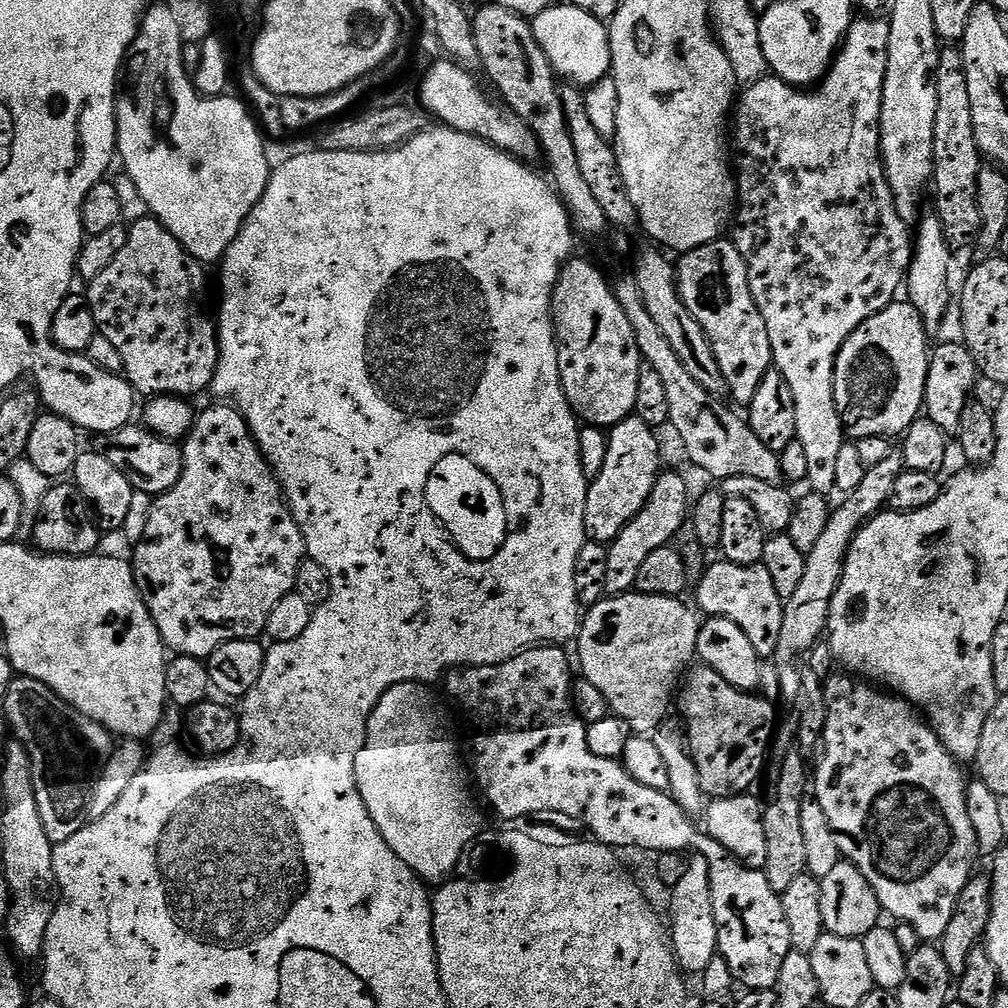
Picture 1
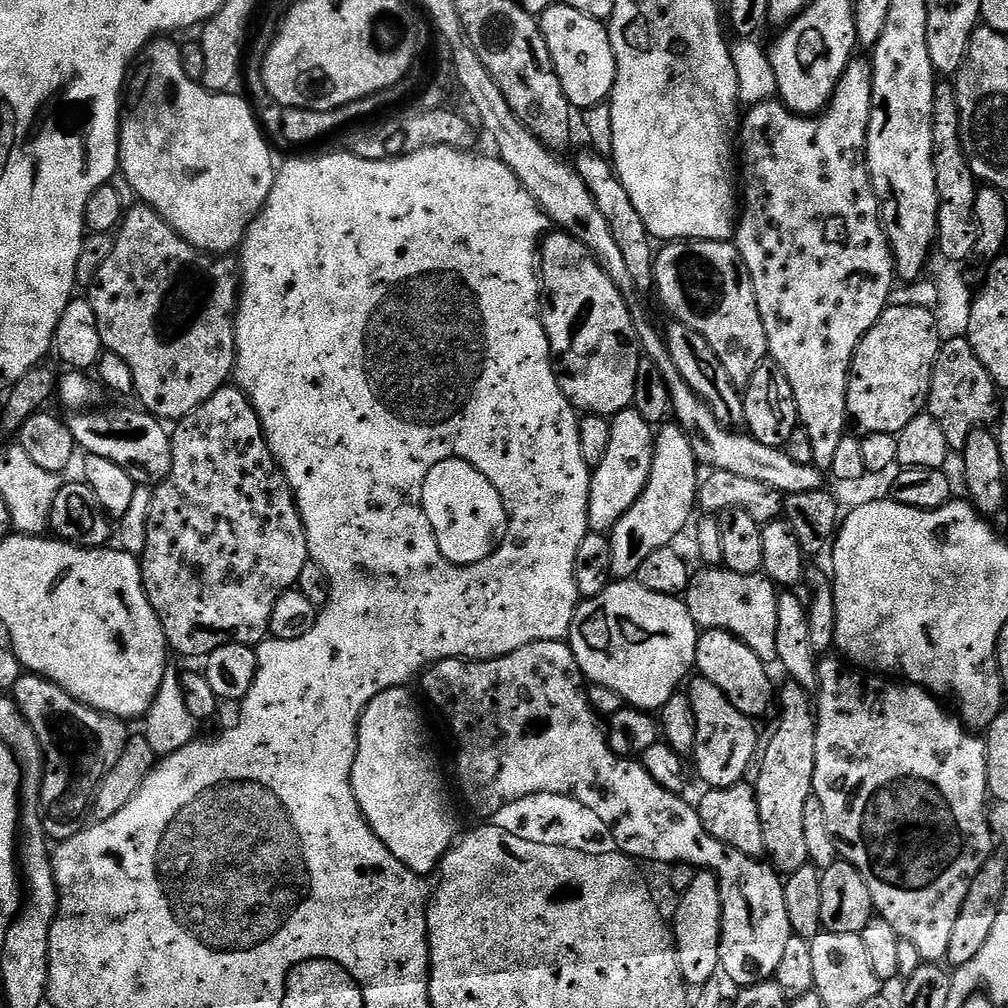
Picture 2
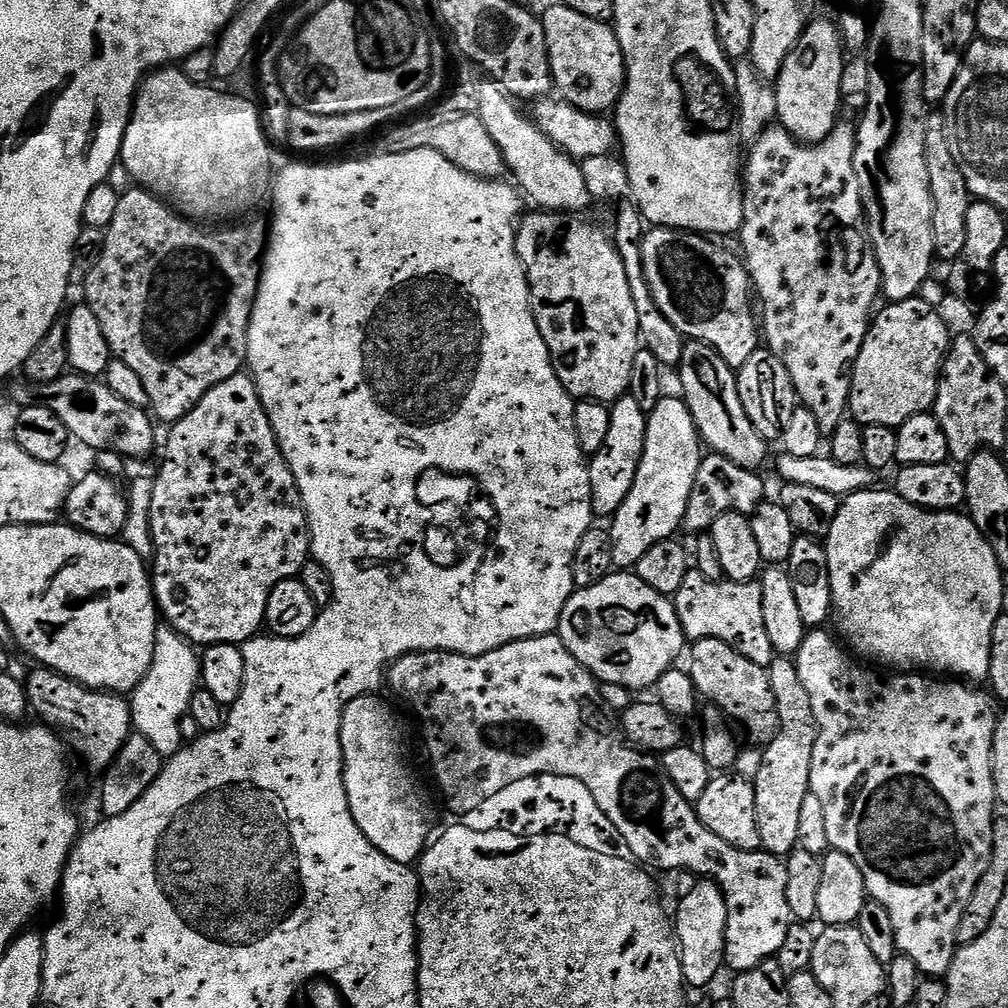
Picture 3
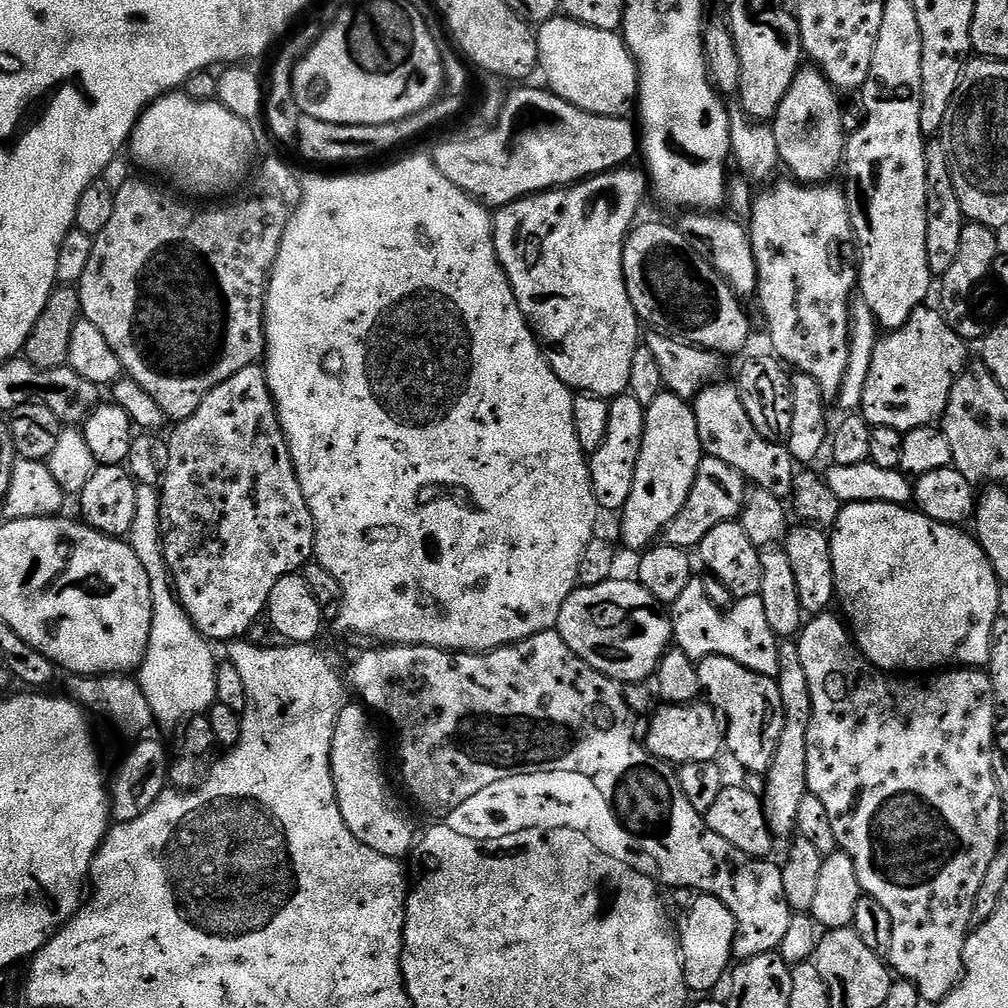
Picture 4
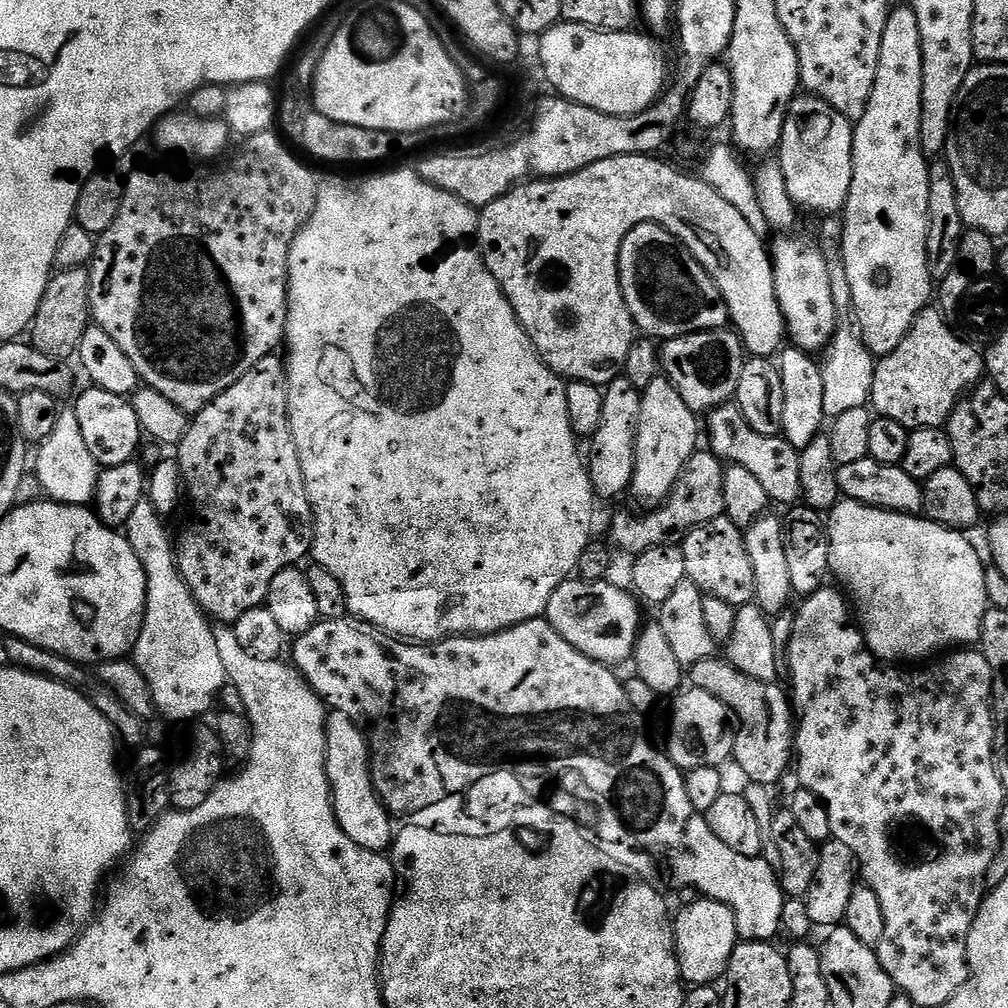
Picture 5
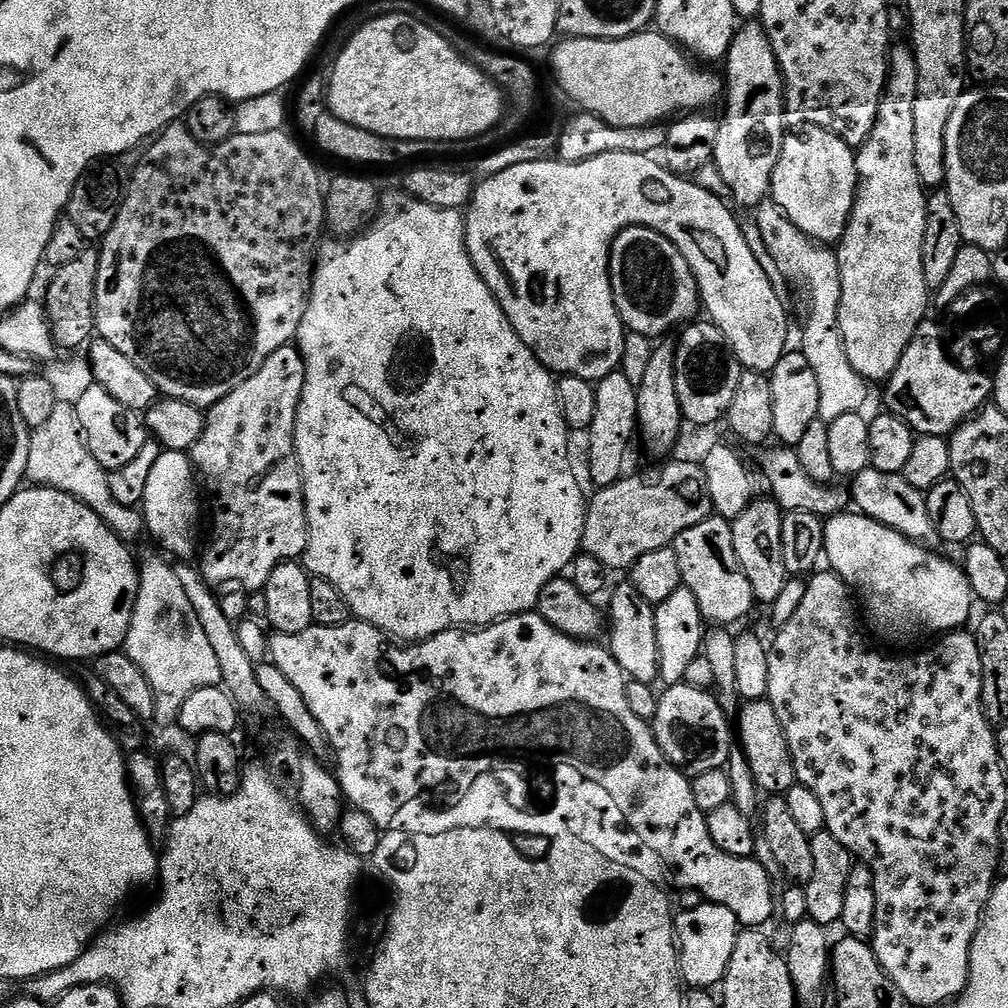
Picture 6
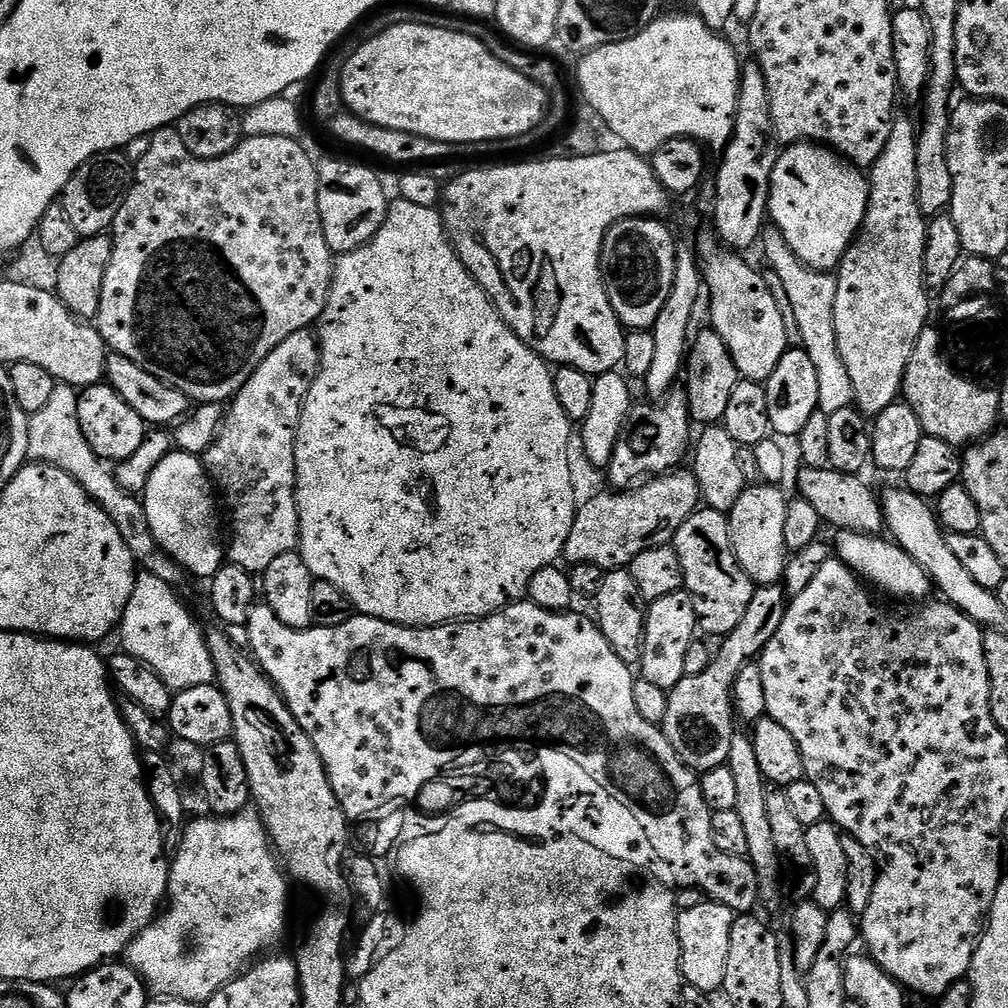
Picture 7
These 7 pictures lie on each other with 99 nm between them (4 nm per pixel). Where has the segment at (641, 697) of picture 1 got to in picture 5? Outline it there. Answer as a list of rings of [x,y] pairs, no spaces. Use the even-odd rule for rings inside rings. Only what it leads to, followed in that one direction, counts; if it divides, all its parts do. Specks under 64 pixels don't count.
[[[569,578],[554,590],[554,594],[550,594],[546,613],[548,624],[554,626],[570,646],[600,664],[617,666],[623,660],[631,661],[642,627],[641,605],[637,597],[624,588],[615,588],[612,582],[590,584],[586,580]]]

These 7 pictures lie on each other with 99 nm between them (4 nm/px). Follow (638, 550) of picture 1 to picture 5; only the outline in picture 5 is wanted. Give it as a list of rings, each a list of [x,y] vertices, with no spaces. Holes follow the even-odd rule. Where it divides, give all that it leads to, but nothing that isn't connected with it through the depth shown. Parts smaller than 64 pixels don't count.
[[[661,374],[642,389],[640,420],[636,424],[636,469],[632,475],[631,495],[636,495],[644,506],[656,506],[672,492],[684,472],[686,462],[698,450],[696,439],[701,439],[702,424],[697,413],[682,402],[682,394],[674,390],[667,376]]]

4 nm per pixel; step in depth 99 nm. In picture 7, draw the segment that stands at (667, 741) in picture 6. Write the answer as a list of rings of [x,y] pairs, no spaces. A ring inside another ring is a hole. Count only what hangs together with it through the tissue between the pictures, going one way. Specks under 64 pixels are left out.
[[[757,587],[750,598],[750,606],[746,606],[746,614],[742,614],[742,622],[719,641],[720,649],[717,652],[715,649],[706,670],[697,676],[684,675],[669,691],[662,731],[680,761],[693,772],[703,774],[727,765],[731,736],[738,731],[734,719],[734,677],[755,661],[766,642],[778,634],[788,605],[783,587]]]

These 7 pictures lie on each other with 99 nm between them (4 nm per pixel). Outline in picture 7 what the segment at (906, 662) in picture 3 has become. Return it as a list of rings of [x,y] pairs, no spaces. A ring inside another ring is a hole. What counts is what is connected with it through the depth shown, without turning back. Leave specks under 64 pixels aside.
[[[841,531],[837,536],[840,537],[836,540],[836,548],[834,544],[835,555],[869,585],[877,584],[882,591],[892,596],[901,596],[904,602],[920,602],[928,598],[923,596],[933,595],[934,585],[926,570],[922,570],[922,566],[918,566],[918,562],[914,562],[914,558],[910,558],[910,554],[906,554],[906,550],[902,550],[896,543],[887,539],[876,540],[880,538],[867,532]]]

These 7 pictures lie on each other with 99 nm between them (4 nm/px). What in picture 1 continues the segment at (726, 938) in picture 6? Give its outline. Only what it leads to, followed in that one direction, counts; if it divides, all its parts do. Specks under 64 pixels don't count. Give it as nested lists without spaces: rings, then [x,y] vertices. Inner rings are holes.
[[[699,854],[688,860],[686,875],[678,886],[670,889],[672,896],[672,924],[670,920],[670,939],[672,950],[676,953],[676,962],[685,973],[703,973],[712,959],[718,956],[716,943],[716,923],[714,922],[714,906],[710,890],[710,870],[706,858]]]

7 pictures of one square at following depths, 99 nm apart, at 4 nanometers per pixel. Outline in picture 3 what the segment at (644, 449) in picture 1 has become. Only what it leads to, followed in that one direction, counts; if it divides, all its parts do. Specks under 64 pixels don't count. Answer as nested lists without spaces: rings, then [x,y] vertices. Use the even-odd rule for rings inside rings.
[[[631,394],[616,401],[610,408],[610,430],[606,434],[606,442],[602,442],[602,450],[591,457],[588,473],[590,474],[590,490],[592,491],[592,510],[597,517],[611,518],[626,502],[626,494],[634,486],[634,478],[638,474],[638,466],[642,462],[642,452],[646,446],[646,426],[648,418],[634,402]]]

